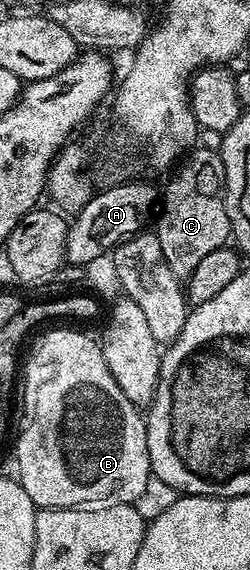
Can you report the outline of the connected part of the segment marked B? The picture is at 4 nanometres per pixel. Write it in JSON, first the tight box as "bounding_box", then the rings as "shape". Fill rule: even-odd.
{"bounding_box":[16,330,153,510],"shape":[[[48,330],[41,338],[31,339],[32,347],[28,350],[28,363],[23,363],[22,380],[24,376],[24,415],[20,418],[20,435],[16,438],[16,470],[20,487],[30,496],[30,500],[38,508],[45,510],[71,510],[73,508],[88,508],[93,504],[122,506],[134,504],[138,496],[146,489],[146,480],[153,477],[148,451],[148,423],[141,407],[126,400],[122,388],[118,388],[118,380],[110,372],[104,359],[101,343],[96,342],[88,334],[80,330]]]}

